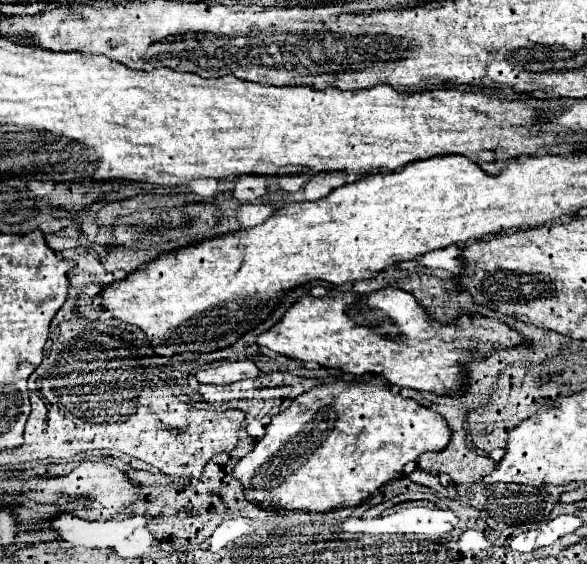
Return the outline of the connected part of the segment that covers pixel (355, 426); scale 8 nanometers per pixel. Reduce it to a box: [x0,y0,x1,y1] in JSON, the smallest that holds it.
[233,377,451,511]

